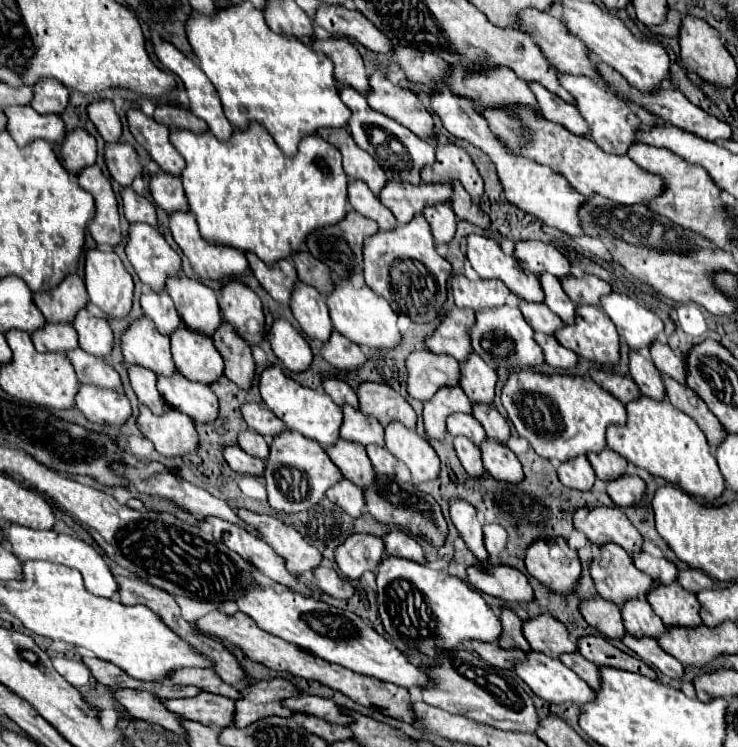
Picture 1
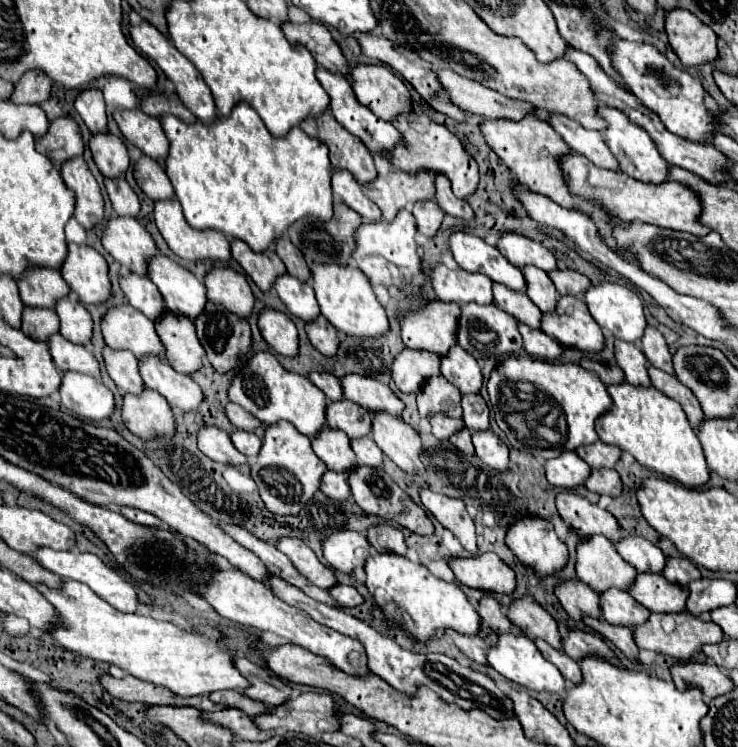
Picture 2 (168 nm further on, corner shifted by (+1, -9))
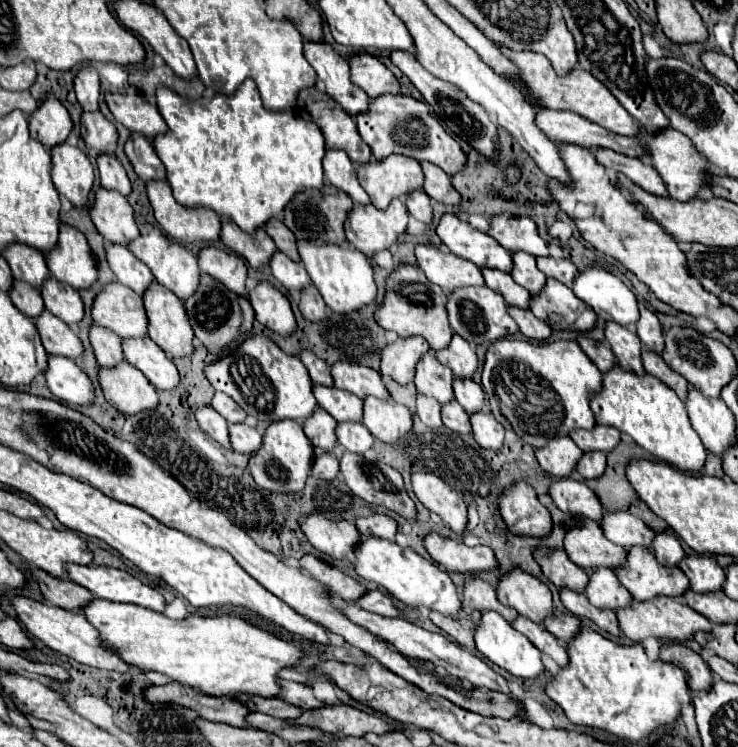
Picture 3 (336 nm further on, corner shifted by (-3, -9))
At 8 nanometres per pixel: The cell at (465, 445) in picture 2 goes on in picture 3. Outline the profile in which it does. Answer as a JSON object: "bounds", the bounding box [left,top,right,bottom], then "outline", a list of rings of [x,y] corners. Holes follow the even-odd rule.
{"bounds":[442,402,472,434],"outline":[[[450,402],[446,406],[442,406],[442,420],[444,426],[450,428],[452,432],[460,432],[460,434],[472,434],[472,426],[470,426],[470,416],[462,410],[462,406],[458,406],[458,402]]]}

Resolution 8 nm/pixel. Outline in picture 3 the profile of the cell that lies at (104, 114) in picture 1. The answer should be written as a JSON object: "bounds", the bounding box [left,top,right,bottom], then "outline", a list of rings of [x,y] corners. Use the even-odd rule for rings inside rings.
{"bounds":[74,68,100,112],"outline":[[[94,68],[80,70],[76,80],[74,80],[74,90],[80,106],[86,112],[96,112],[98,110],[98,100],[100,100],[100,76]]]}

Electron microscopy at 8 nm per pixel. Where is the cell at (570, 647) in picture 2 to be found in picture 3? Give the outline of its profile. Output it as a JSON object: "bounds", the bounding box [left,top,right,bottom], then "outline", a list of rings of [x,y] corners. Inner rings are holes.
{"bounds":[544,612,582,644],"outline":[[[556,612],[552,618],[546,620],[544,626],[546,626],[548,632],[552,632],[558,640],[562,640],[564,644],[568,644],[568,642],[580,632],[582,622],[580,622],[576,616],[572,616],[572,614],[560,614],[560,612]]]}

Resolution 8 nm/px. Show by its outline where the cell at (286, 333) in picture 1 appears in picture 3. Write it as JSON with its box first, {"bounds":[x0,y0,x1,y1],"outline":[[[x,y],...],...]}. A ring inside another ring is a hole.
{"bounds":[250,282,298,338],"outline":[[[258,282],[256,290],[250,294],[250,302],[256,312],[256,320],[278,336],[288,338],[298,330],[288,298],[272,284]]]}

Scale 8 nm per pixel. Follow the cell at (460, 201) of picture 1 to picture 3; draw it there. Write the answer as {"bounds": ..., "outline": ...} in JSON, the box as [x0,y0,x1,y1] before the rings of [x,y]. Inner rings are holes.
{"bounds":[422,162,462,204],"outline":[[[422,162],[424,174],[426,174],[426,182],[424,182],[424,192],[434,198],[436,202],[442,204],[460,204],[462,196],[456,192],[456,188],[452,186],[452,180],[446,172],[442,172],[438,166],[430,164],[430,162]]]}

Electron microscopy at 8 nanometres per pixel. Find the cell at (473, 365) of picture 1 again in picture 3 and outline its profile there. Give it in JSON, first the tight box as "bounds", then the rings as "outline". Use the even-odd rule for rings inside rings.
{"bounds":[436,336,478,378],"outline":[[[452,336],[450,346],[444,350],[438,350],[436,358],[440,364],[448,366],[458,378],[472,378],[478,368],[476,352],[468,346],[464,338],[458,338],[458,336]]]}

